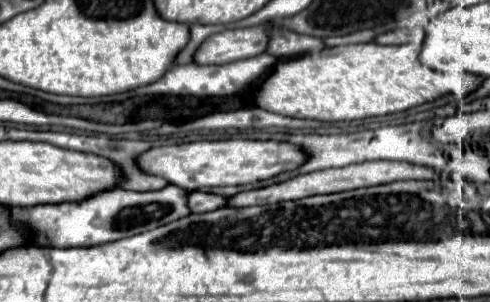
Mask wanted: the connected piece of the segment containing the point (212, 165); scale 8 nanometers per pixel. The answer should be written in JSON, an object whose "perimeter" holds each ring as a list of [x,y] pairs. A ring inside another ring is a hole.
{"perimeter":[[[219,140],[219,142],[191,142],[191,144],[173,144],[173,146],[157,146],[141,152],[137,156],[137,166],[145,174],[165,178],[173,186],[181,186],[183,190],[199,190],[213,186],[235,186],[249,184],[257,180],[273,178],[281,172],[297,168],[305,160],[305,154],[297,146],[287,142],[273,140]]]}

